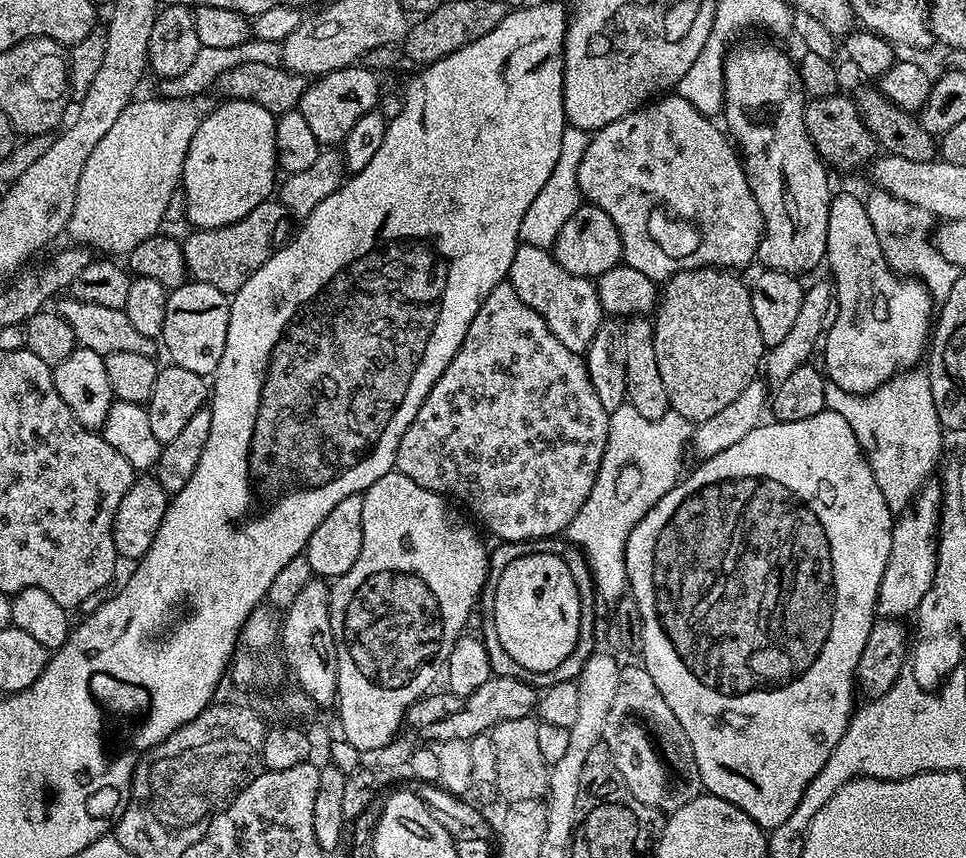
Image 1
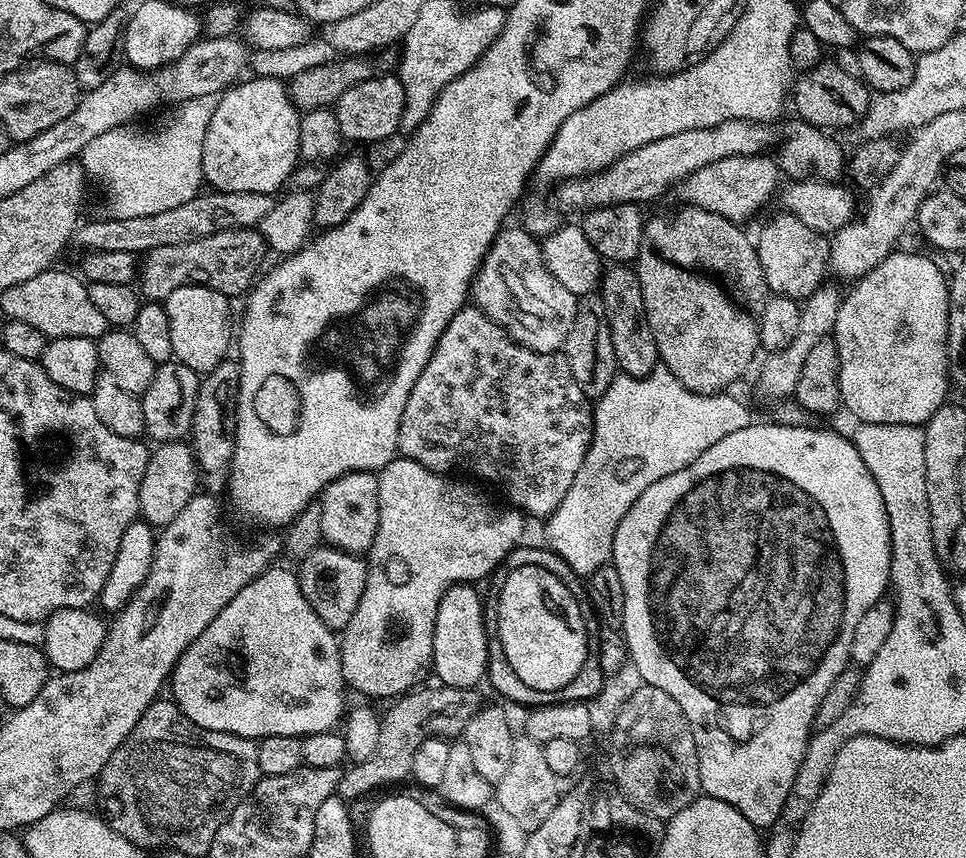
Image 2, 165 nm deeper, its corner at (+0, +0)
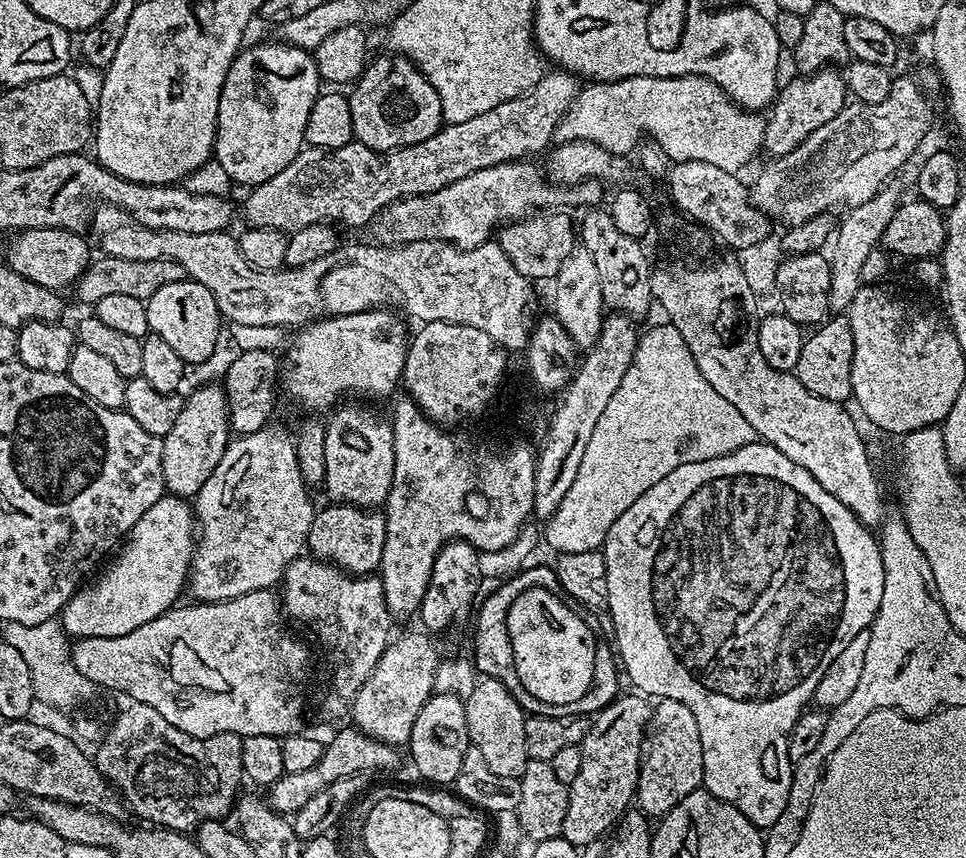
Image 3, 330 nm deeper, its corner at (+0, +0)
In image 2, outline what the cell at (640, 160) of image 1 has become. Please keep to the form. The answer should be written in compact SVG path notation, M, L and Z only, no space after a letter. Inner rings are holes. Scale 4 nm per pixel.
M768 154L758 156L727 156L722 162L710 162L710 166L702 166L702 170L694 170L687 180L681 180L678 191L685 205L693 208L705 208L714 214L722 214L722 218L745 222L768 199L778 192L776 183L782 180L779 163Z

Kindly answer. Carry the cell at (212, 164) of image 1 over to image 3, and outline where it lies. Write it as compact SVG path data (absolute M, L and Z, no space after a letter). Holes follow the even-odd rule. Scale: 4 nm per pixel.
M275 42L276 44L256 44L253 48L245 47L236 56L232 63L232 69L226 74L226 82L222 86L222 94L218 98L218 122L216 123L216 147L214 158L226 170L228 177L232 179L233 185L248 184L255 186L274 178L274 174L279 174L294 162L294 158L300 153L300 149L305 147L304 131L306 130L306 118L310 118L310 110L314 110L314 102L320 97L322 91L322 81L320 71L316 65L316 57L307 48L295 48L293 44Z

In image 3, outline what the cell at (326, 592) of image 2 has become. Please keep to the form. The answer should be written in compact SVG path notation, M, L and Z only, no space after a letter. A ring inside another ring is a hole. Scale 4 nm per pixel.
M329 503L327 507L321 507L317 511L314 522L310 526L307 551L317 560L324 560L327 564L335 564L343 572L350 572L353 576L367 576L375 573L382 562L382 546L386 546L386 518L383 511L355 508L349 504Z

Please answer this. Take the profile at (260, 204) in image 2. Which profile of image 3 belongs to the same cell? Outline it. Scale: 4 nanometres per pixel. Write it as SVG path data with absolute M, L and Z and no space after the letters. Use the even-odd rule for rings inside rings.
M548 70L529 92L523 92L518 98L510 98L494 106L494 110L486 110L486 114L477 114L467 122L444 124L439 132L426 138L426 142L418 142L414 146L395 148L389 152L375 152L355 142L337 148L305 146L300 149L294 162L286 166L286 170L274 174L274 178L255 185L249 191L252 193L244 200L243 223L253 228L273 228L285 234L325 222L336 226L345 224L348 228L371 225L379 212L396 200L404 200L407 196L425 196L442 190L450 182L458 182L458 178L466 178L466 174L506 164L509 160L531 157L528 156L531 152L543 153L553 143L558 122L562 122L566 110L570 110L570 102L574 102L581 87L581 81L571 72Z

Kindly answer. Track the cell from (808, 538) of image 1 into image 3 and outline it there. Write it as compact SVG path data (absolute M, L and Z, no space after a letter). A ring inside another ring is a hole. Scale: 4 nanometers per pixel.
M757 442L742 446L725 456L710 458L702 462L686 462L682 466L678 466L678 470L670 470L670 474L666 474L666 478L662 478L662 482L654 482L654 486L650 486L650 490L643 492L616 519L614 526L610 526L608 537L604 539L602 551L604 553L604 561L606 562L606 586L608 587L607 615L609 617L612 616L612 628L616 631L614 648L618 653L618 660L622 665L623 671L625 673L628 671L628 676L632 679L633 686L636 687L633 689L639 690L641 693L647 694L652 698L677 700L678 702L682 702L682 706L690 706L690 714L694 714L694 718L698 722L698 734L702 738L702 762L704 763L703 787L710 794L722 798L722 802L730 802L730 806L734 806L742 814L746 814L746 818L750 818L750 822L754 827L761 830L768 829L771 824L778 822L782 810L786 810L786 798L790 794L790 782L792 781L794 762L788 757L788 735L790 734L790 730L794 730L794 722L798 722L801 714L813 703L818 682L824 677L826 670L830 670L834 658L838 658L838 654L842 654L842 650L846 650L847 644L854 642L854 638L858 633L869 631L873 627L871 625L872 619L878 616L880 612L882 590L884 589L884 567L882 566L880 545L877 537L874 535L873 529L867 528L838 498L834 498L834 494L822 490L820 483L809 472L802 470L802 466L798 466L798 462L790 462L790 458L786 458L786 454L782 454L782 450L778 450L774 446L763 442Z

